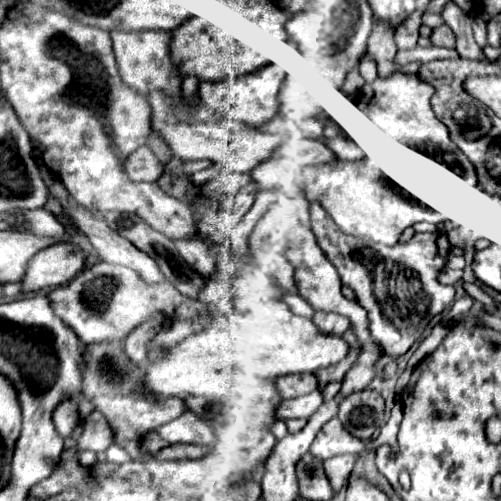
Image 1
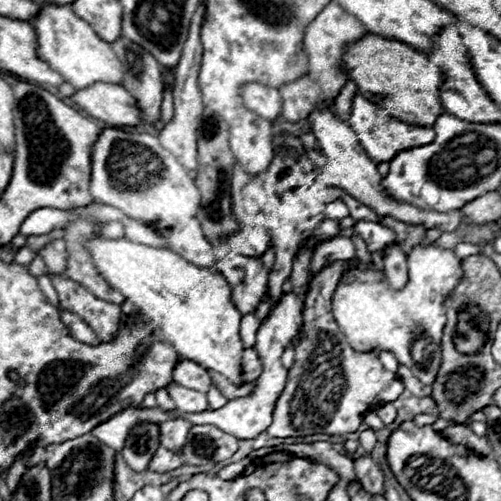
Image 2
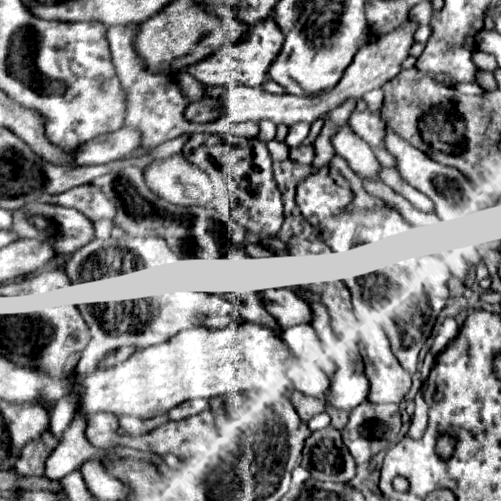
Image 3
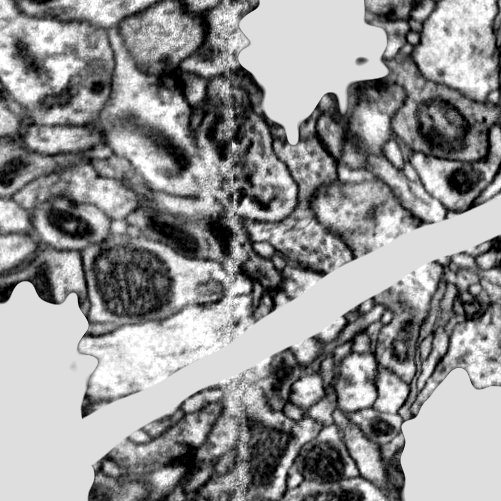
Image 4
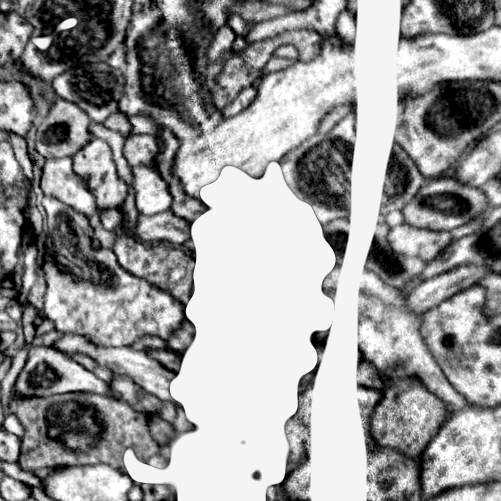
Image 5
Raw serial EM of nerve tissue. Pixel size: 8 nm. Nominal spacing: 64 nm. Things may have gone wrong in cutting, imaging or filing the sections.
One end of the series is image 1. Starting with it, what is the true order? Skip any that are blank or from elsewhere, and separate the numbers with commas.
1, 2, 3, 5, 4

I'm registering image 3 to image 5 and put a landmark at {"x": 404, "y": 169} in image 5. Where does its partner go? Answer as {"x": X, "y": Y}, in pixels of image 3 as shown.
{"x": 86, "y": 276}

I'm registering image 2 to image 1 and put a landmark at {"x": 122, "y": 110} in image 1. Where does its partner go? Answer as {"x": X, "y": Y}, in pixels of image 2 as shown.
{"x": 290, "y": 53}

